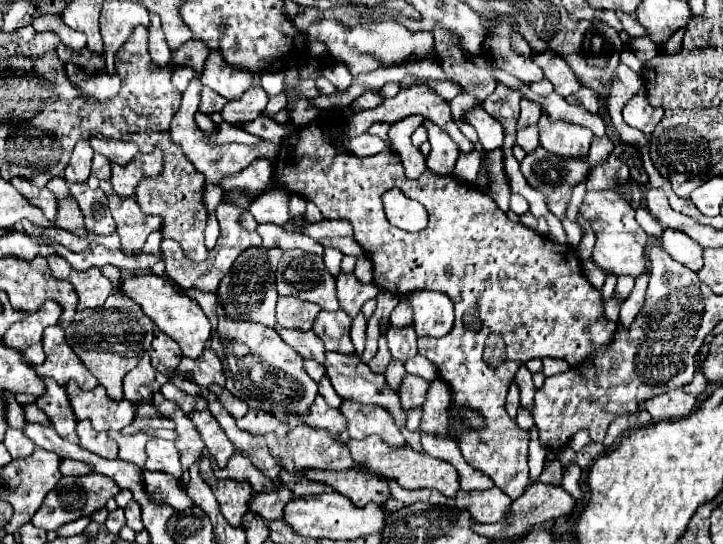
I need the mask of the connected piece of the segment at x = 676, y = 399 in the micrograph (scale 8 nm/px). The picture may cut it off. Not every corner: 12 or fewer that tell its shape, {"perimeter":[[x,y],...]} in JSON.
{"perimeter":[[674,389],[640,403],[652,419],[680,419],[696,407],[694,395]]}

